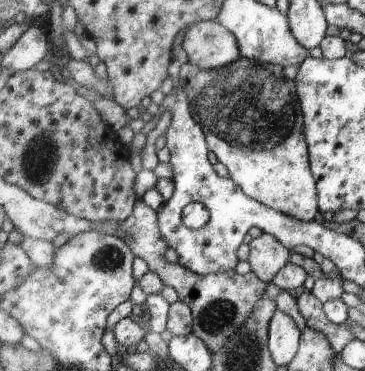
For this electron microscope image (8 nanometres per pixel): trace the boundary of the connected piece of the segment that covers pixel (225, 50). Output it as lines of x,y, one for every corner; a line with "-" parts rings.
213,20
189,27
181,48
186,51
190,64
205,71
228,67
240,58
235,35

